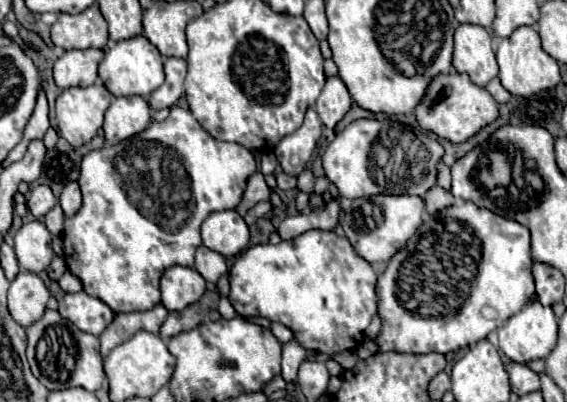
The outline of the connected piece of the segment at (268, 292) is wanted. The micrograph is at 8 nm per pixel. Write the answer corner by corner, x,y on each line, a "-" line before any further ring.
307,231
291,241
277,245
253,245
241,251
229,269
229,299
241,317
265,317
275,323
283,323
295,335
295,341
307,351
341,353
357,349
363,341
363,331
377,315
375,295
377,275
373,267
361,259
345,237
337,237
333,231

